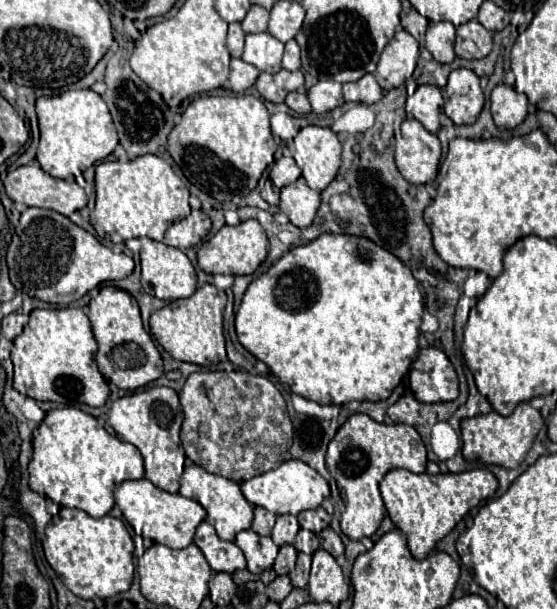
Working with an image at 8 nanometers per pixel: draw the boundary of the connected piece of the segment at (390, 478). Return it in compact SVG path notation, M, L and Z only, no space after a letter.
M488 468L448 474L412 474L408 470L390 470L380 482L380 492L392 522L406 534L408 548L414 558L426 558L436 542L440 542L472 508L488 500L498 488L496 476Z

